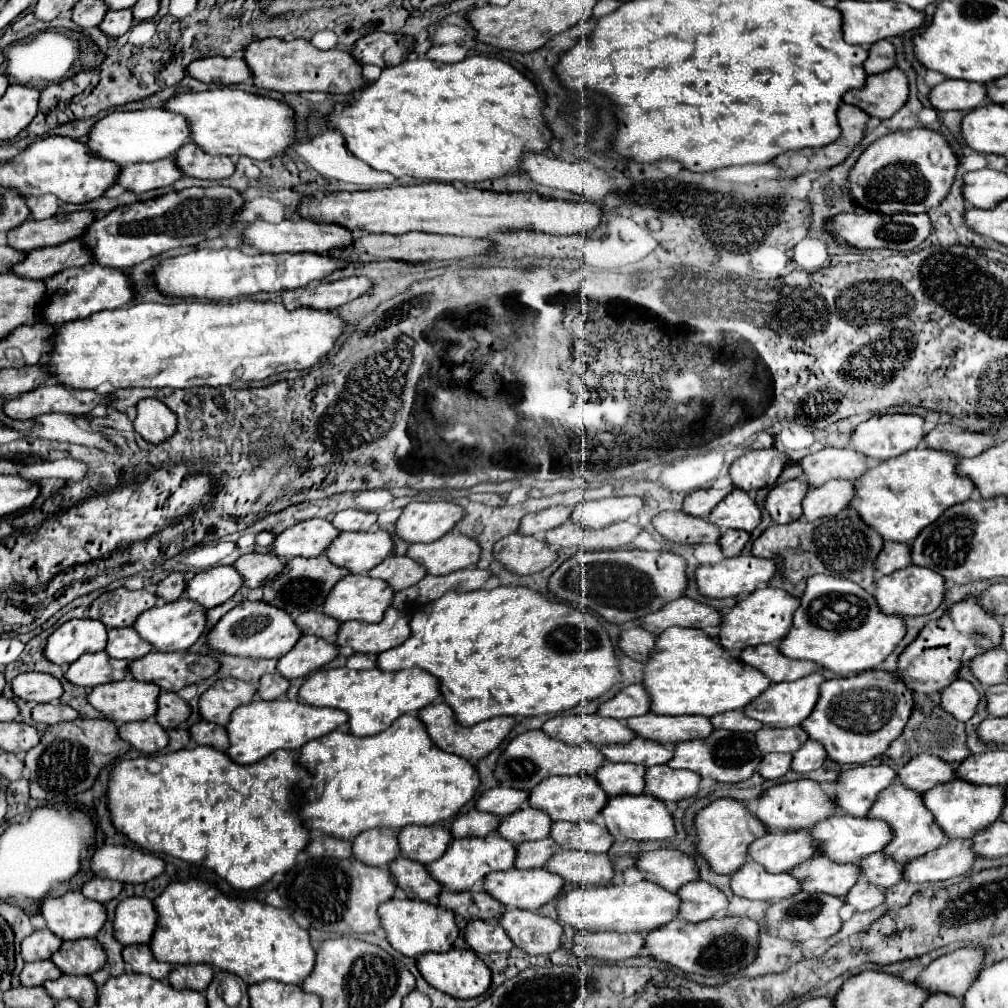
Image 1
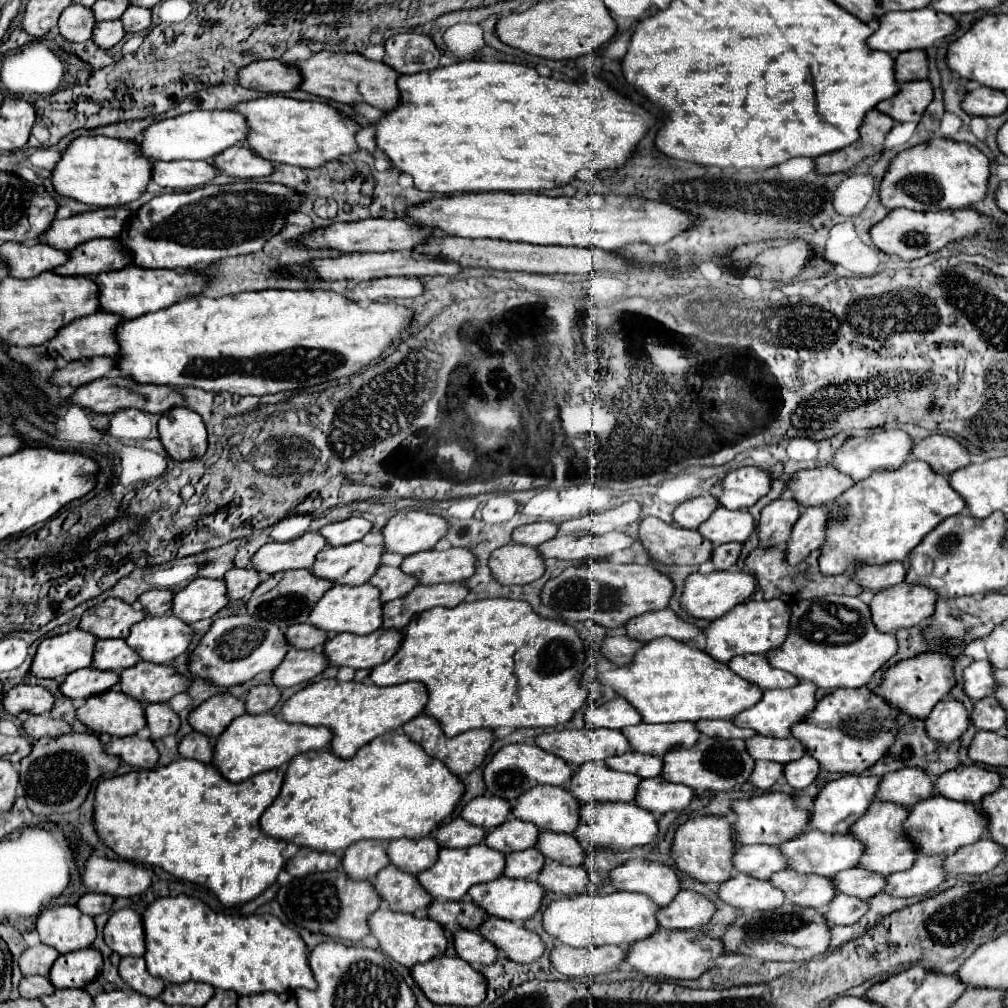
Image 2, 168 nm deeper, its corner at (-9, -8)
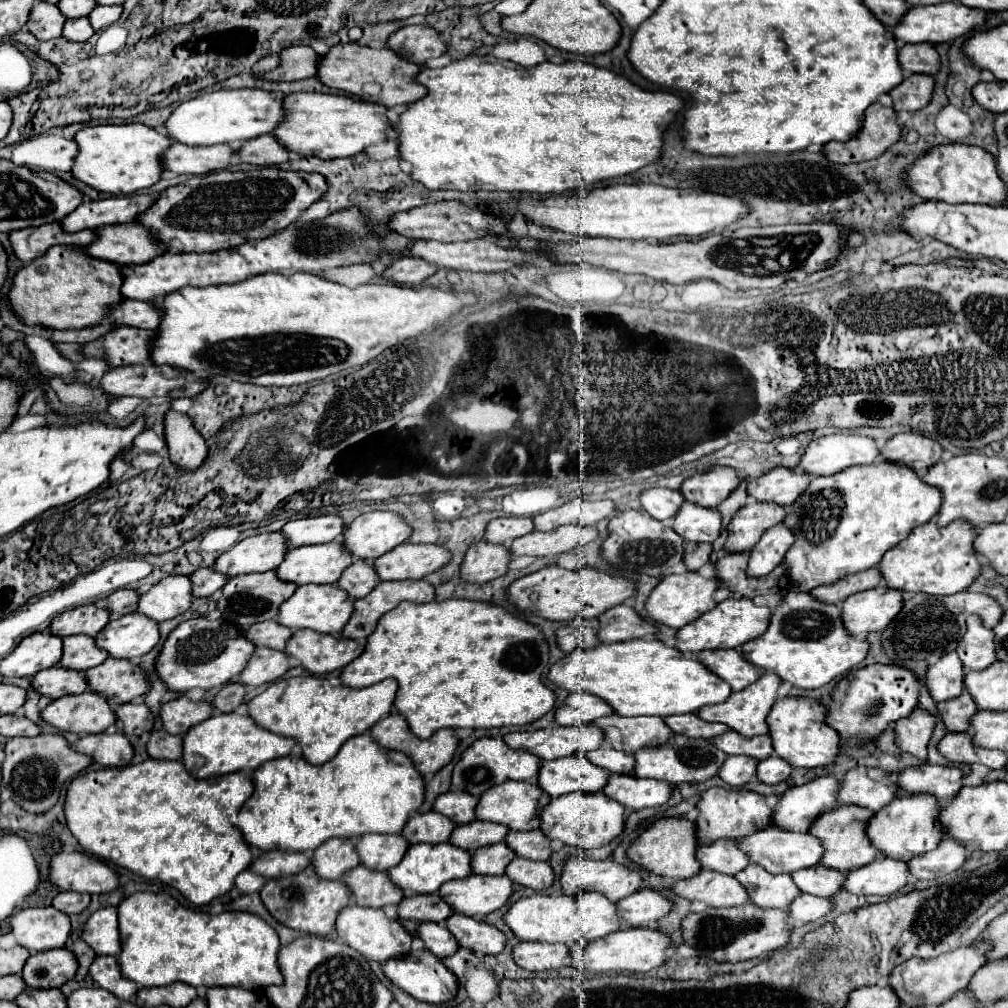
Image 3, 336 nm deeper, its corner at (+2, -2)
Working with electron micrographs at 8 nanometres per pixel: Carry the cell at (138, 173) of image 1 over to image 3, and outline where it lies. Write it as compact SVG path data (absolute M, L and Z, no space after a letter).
M177 142L163 156L163 164L167 170L173 170L177 174L207 174L229 168L235 154L237 150L227 144L197 148L197 146L183 146Z

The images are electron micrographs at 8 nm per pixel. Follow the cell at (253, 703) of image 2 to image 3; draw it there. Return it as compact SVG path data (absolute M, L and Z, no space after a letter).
M231 682L217 692L217 696L211 700L211 706L215 706L217 712L233 712L243 702L243 696L245 686L239 682Z

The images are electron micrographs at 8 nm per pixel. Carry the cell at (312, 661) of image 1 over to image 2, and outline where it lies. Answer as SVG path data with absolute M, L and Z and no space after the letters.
M290 648L284 662L274 670L272 682L278 688L310 682L312 678L322 674L328 664L330 662L326 660L326 656L322 656L322 652Z

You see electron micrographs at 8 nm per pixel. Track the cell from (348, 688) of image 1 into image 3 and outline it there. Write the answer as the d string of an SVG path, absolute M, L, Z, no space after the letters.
M299 676L273 682L247 704L247 712L257 726L279 736L291 736L301 746L305 760L311 764L323 764L337 754L343 742L367 732L377 720L387 716L395 692L395 680L381 680L367 688L347 688L341 684L333 686L325 678Z

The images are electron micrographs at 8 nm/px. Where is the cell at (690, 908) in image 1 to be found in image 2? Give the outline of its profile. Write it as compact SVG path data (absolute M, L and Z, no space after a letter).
M682 890L668 906L658 912L658 922L662 928L692 930L698 926L706 926L716 910L716 904L706 896L692 890Z

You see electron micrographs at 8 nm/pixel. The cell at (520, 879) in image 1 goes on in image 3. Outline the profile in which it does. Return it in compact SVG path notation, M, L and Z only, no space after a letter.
M479 876L445 882L439 888L439 896L461 914L471 918L483 918L493 910L503 908L513 894L513 882L507 876Z

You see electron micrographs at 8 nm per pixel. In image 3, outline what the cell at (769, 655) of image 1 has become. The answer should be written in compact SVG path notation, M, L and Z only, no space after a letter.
M703 650L697 654L697 660L723 678L733 690L743 690L761 676L761 670L751 662L747 664L739 650Z

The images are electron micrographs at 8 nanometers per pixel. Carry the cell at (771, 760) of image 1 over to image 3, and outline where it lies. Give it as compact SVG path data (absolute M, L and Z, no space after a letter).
M729 756L727 762L723 762L723 770L719 770L719 778L727 782L729 786L745 786L751 776L757 770L755 758L743 758L743 756Z

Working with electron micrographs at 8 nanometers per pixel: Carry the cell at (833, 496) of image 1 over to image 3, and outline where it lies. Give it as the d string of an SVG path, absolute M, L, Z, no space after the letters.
M783 524L769 528L755 544L755 548L749 552L747 574L751 578L769 574L775 566L783 562L791 544L793 544L793 532L789 528L785 528Z

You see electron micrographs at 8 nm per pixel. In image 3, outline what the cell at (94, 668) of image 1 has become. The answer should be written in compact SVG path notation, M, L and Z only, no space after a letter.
M51 666L33 676L31 686L35 692L47 698L59 698L67 694L81 694L87 690L87 680L81 672L67 670L61 666Z

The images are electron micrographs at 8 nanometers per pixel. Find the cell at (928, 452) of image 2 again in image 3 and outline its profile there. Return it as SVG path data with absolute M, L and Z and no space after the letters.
M903 432L889 438L879 452L885 460L905 464L919 476L923 476L927 468L933 466L943 454L941 446L935 440L913 432Z

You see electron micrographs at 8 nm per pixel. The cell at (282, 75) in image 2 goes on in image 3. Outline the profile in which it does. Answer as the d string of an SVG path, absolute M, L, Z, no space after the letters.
M291 46L279 52L281 64L277 70L263 74L267 80L303 80L317 74L319 54L309 46Z

